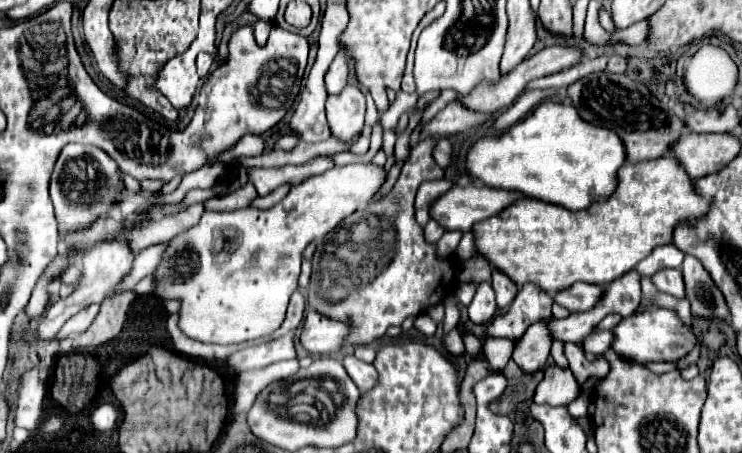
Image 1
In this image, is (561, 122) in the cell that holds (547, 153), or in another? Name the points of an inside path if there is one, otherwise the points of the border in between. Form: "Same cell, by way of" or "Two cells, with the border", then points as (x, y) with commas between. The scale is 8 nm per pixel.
Same cell, by way of (547, 140)

